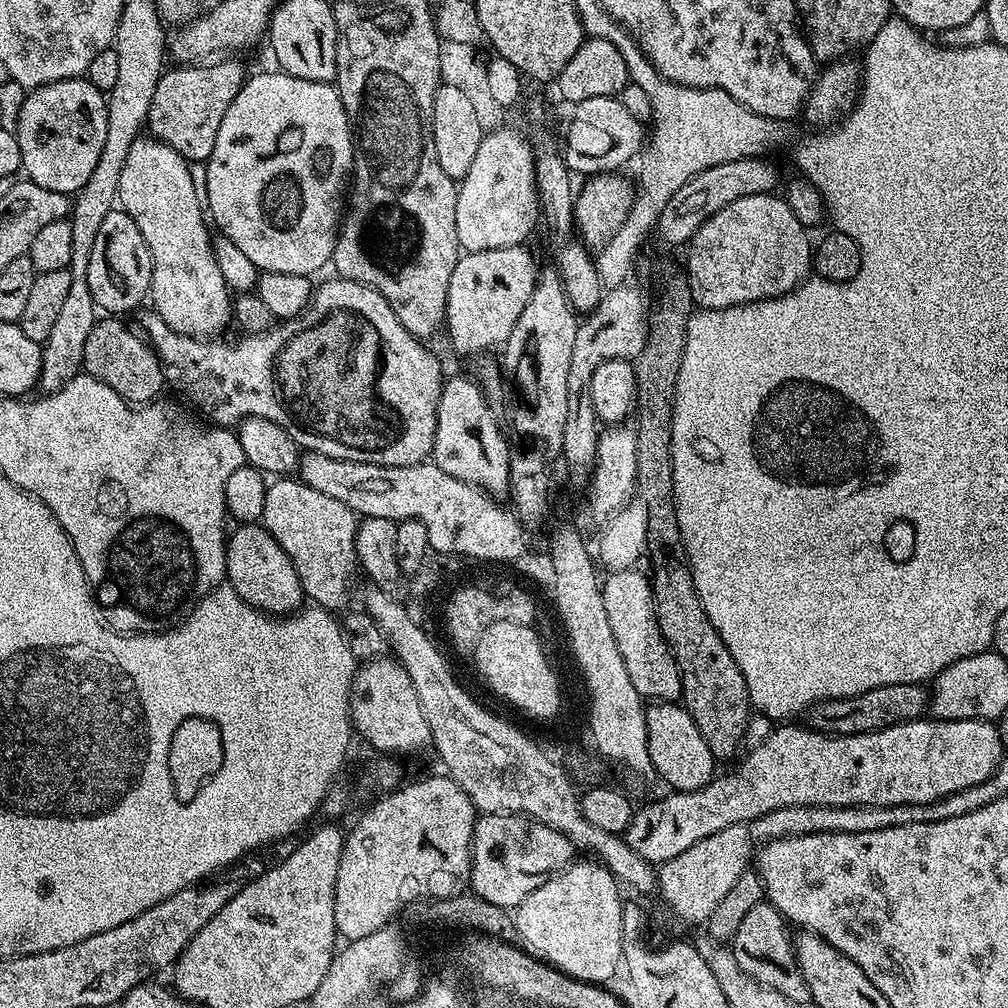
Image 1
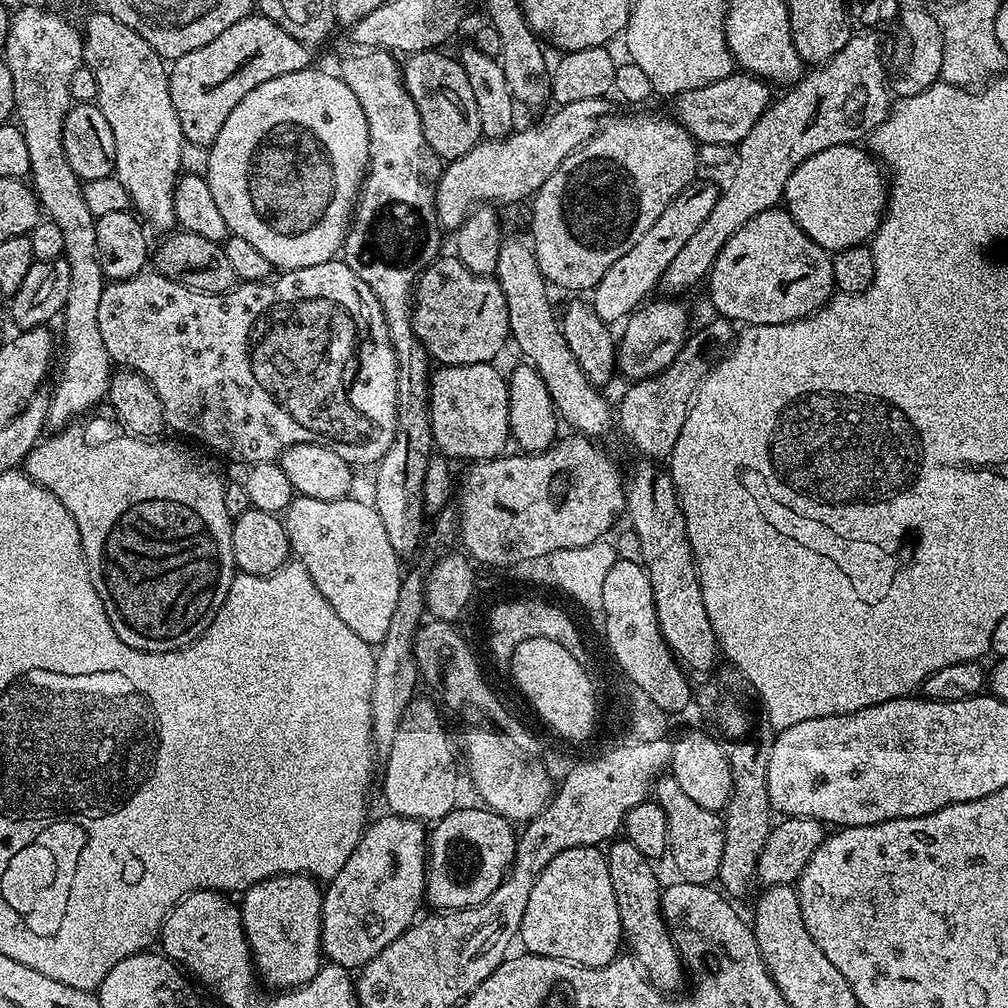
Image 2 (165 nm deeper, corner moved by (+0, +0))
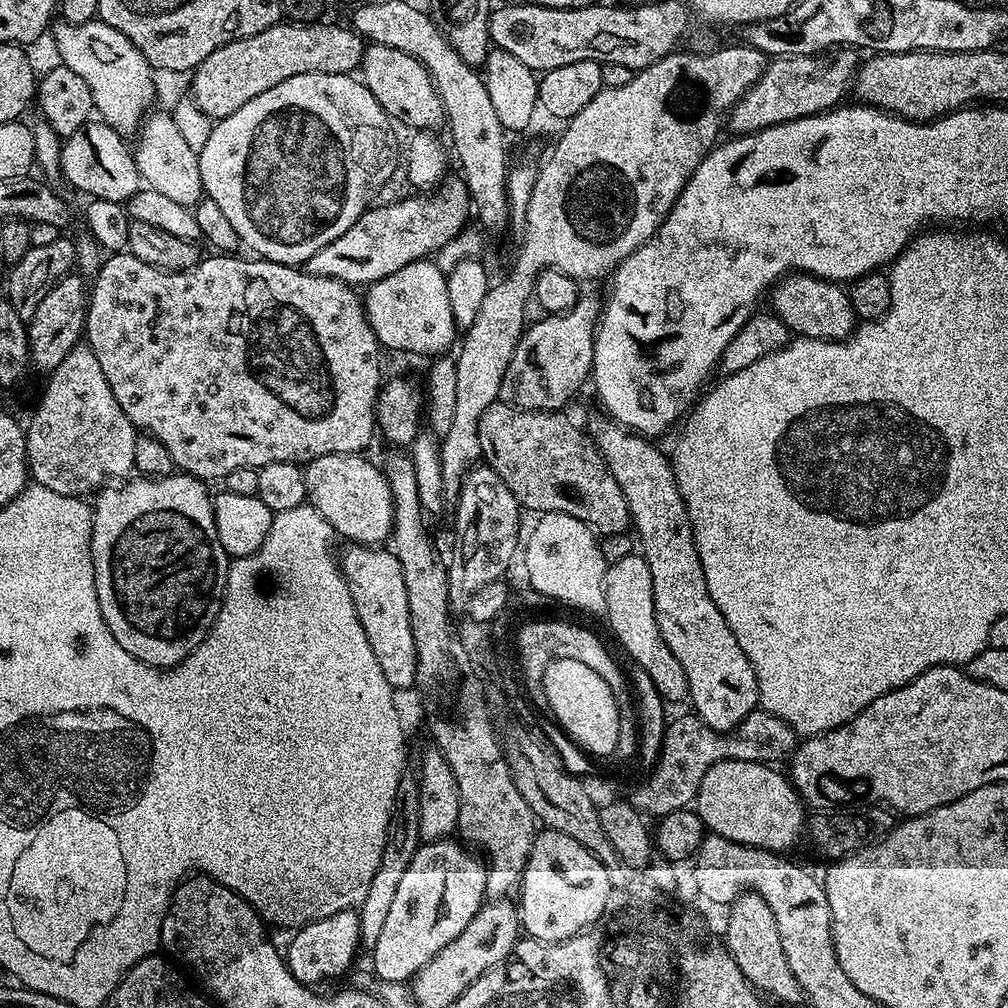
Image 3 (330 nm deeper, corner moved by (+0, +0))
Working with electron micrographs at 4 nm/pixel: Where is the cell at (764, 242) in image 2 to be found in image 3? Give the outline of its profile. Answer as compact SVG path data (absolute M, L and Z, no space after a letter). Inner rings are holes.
M807 274L780 277L770 289L771 311L787 326L789 333L815 340L845 340L858 324L849 293L837 281ZM842 288L842 289L840 289Z

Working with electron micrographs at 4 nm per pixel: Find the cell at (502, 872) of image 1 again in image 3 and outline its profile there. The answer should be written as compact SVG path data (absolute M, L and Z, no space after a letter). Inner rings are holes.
M455 839L421 843L395 891L382 934L370 950L370 968L378 978L388 983L411 981L443 947L454 942L485 903L487 873L485 861Z

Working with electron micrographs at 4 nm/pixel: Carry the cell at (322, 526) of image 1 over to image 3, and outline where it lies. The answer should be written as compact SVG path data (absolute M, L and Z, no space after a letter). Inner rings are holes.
M359 542L349 543L347 547L344 553L339 553L338 563L354 598L352 608L358 610L358 622L362 622L362 630L366 630L366 642L370 642L370 650L374 650L374 658L378 658L393 690L411 689L416 683L416 647L402 566L398 566L398 558L387 547Z

